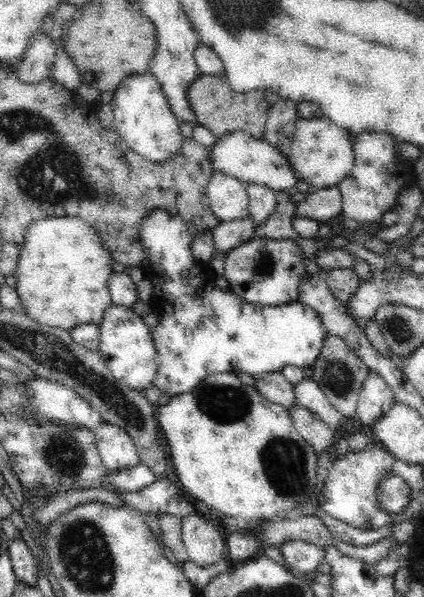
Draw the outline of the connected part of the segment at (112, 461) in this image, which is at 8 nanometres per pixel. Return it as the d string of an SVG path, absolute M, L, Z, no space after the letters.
M106 422L98 425L93 433L98 454L108 470L124 472L141 462L132 437L124 429Z

